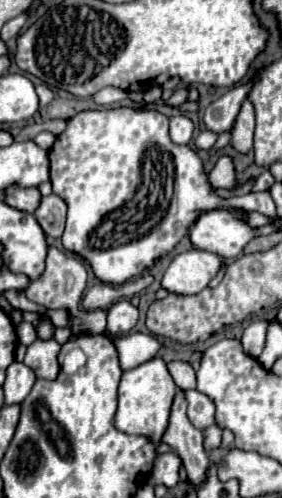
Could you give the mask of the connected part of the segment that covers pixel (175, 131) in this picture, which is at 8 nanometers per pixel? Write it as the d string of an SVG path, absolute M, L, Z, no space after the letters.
M177 114L177 116L171 118L169 134L171 134L171 140L175 144L189 144L191 136L193 136L193 130L195 130L195 124L185 114Z

